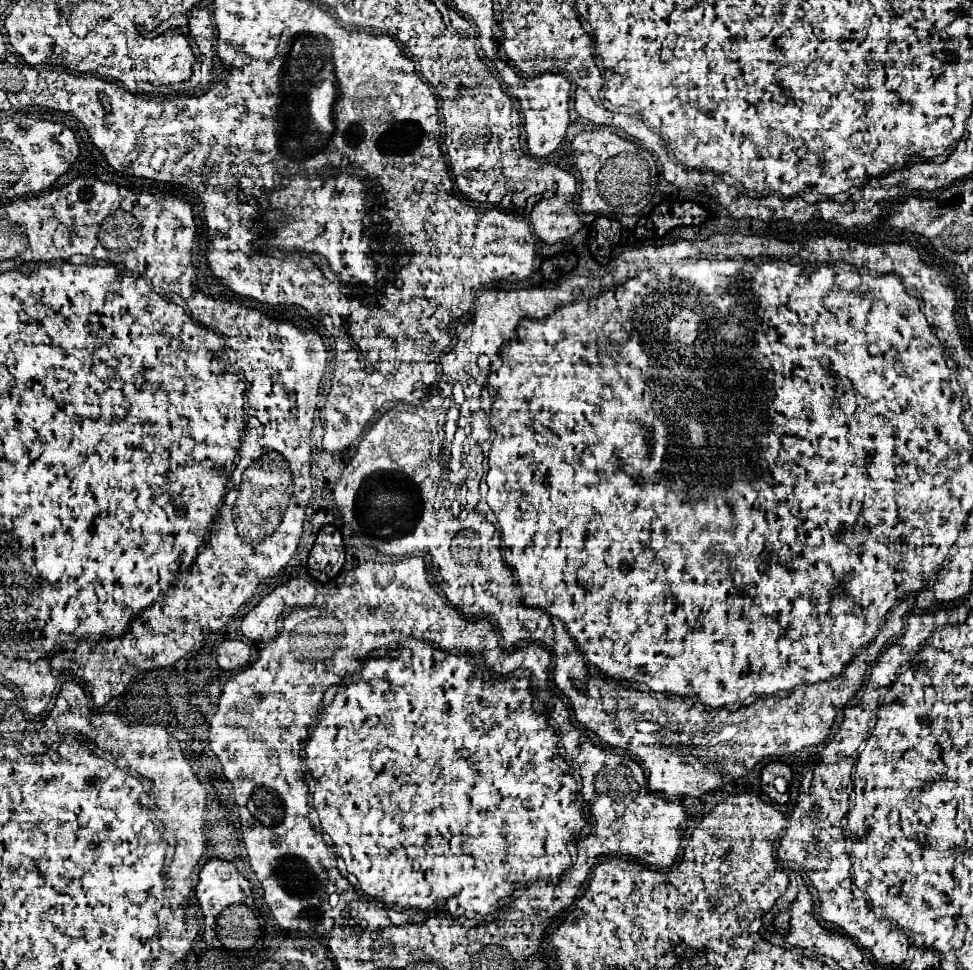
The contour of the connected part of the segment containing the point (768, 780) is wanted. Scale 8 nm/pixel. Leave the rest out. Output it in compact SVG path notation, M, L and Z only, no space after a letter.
M775 761L775 763L769 763L769 765L763 767L763 773L761 773L761 789L763 789L771 799L777 799L777 797L779 797L779 793L777 793L775 787L773 787L773 779L779 777L779 775L785 777L787 781L793 779L793 771L791 771L791 767L789 767L787 763Z

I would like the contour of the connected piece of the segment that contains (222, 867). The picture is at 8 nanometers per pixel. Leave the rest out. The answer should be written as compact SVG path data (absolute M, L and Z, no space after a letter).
M209 859L205 863L199 873L197 899L199 893L203 893L203 919L207 929L215 927L219 911L227 911L231 903L253 905L247 879L235 869L231 861L225 859Z

